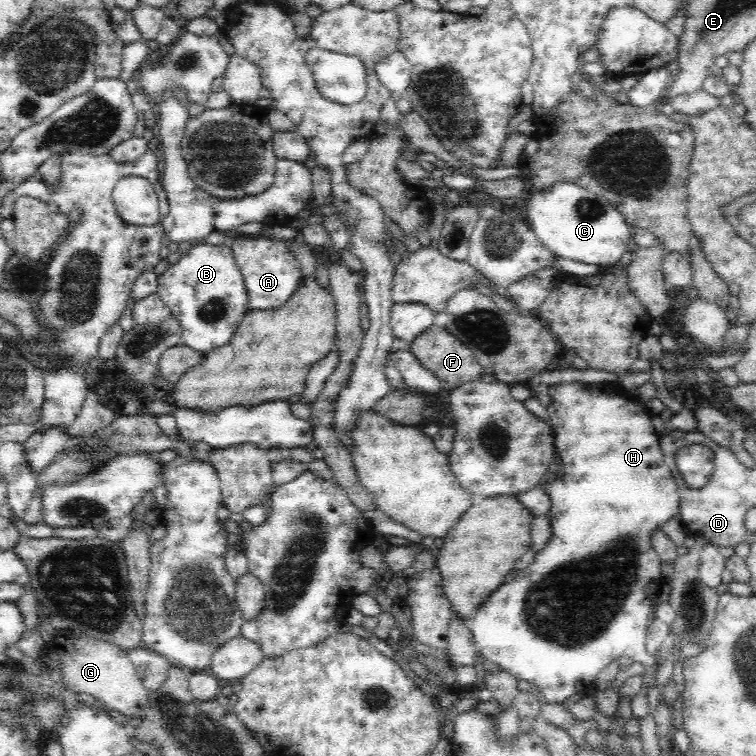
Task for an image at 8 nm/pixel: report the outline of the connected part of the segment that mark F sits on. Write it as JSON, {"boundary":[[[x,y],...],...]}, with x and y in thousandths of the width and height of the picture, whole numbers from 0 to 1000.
{"boundary":[[[573,429],[563,439],[546,450],[544,464],[556,481],[579,500],[586,513],[595,516],[606,513],[610,508],[635,501],[642,492],[630,478],[626,466],[612,452],[598,444],[590,433]]]}

